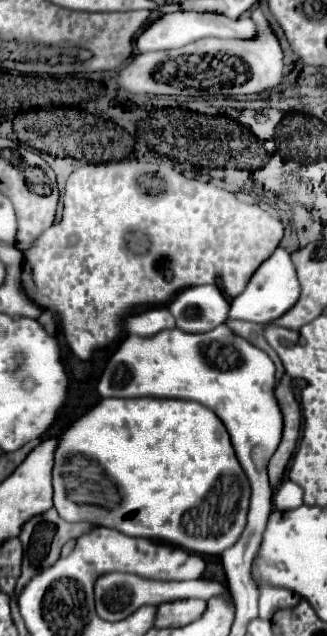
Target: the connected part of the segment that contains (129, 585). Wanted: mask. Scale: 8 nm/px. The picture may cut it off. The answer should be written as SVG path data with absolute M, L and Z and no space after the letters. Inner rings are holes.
M104 574L96 582L96 612L104 620L124 620L128 618L134 610L138 610L144 604L162 604L178 598L200 598L200 600L210 600L214 596L230 596L230 590L226 584L218 580L186 580L186 582L158 582L158 580L146 580L138 578L132 574Z

